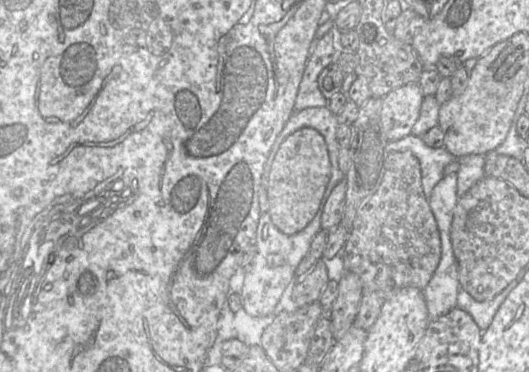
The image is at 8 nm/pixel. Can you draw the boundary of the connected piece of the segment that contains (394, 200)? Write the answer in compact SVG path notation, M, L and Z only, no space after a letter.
M391 152L384 166L379 189L357 211L343 258L345 271L360 277L362 295L377 293L386 300L405 287L423 291L439 265L442 248L437 222L423 192L417 158L411 152Z

